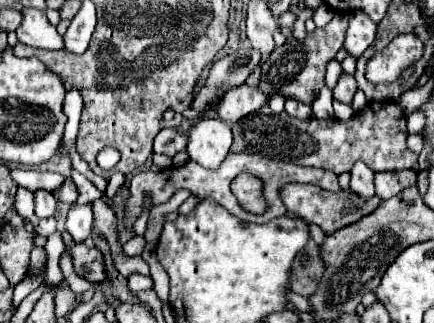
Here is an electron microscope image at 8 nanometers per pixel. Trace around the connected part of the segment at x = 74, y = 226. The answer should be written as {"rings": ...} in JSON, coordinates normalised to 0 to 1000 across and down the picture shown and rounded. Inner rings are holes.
{"rings":[[[171,632],[157,656],[157,681],[152,681],[152,712],[166,724],[166,737],[175,749],[189,749],[212,706],[212,632]]]}

